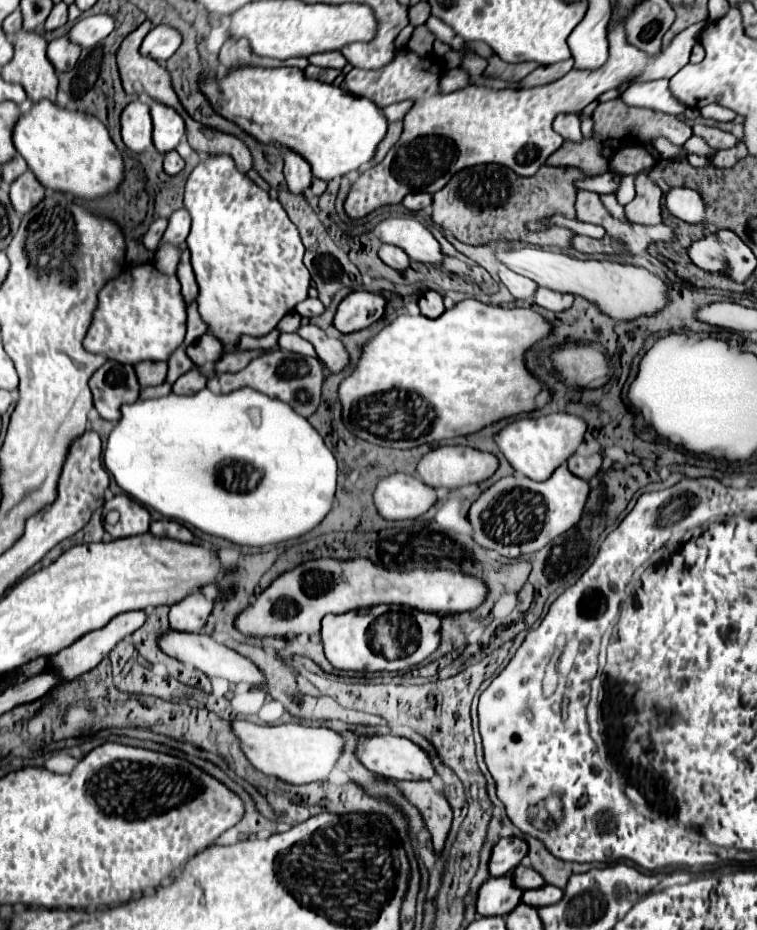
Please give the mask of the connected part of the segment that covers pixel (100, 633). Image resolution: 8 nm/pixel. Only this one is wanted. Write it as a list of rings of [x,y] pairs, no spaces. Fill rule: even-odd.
[[[129,611],[129,613],[121,613],[117,617],[113,617],[105,627],[101,629],[95,629],[95,631],[89,631],[87,635],[83,635],[81,639],[77,639],[73,645],[65,647],[63,651],[59,651],[53,659],[57,659],[57,663],[53,663],[53,667],[61,673],[63,679],[71,681],[83,673],[87,673],[89,669],[97,667],[113,649],[119,641],[123,641],[127,635],[131,635],[133,631],[137,631],[147,619],[147,611]]]

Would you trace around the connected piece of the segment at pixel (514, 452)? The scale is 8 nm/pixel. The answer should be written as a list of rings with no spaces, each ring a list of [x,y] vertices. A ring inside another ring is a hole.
[[[561,411],[541,417],[519,417],[517,421],[507,423],[495,435],[495,443],[517,473],[535,481],[545,481],[561,463],[565,463],[575,453],[583,441],[585,429],[587,425],[583,419]]]

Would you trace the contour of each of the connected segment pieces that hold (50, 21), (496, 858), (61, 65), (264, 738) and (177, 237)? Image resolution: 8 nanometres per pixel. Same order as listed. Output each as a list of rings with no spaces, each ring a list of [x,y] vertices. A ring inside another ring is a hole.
[[[59,3],[59,5],[53,7],[51,15],[47,17],[47,21],[45,21],[45,31],[53,31],[53,29],[65,25],[65,23],[67,23],[67,5],[65,5],[65,3]]]
[[[509,837],[509,839],[499,839],[499,843],[493,847],[491,861],[489,861],[489,873],[491,877],[503,877],[511,873],[523,857],[527,857],[529,845],[525,839]]]
[[[57,37],[49,43],[49,49],[47,49],[47,57],[49,61],[53,63],[55,71],[71,71],[79,59],[79,53],[81,53],[81,47],[71,43],[67,37]]]
[[[235,721],[233,731],[241,739],[243,753],[255,769],[263,771],[265,775],[275,775],[293,785],[327,781],[345,747],[345,737],[327,727],[303,727],[297,723],[273,727],[253,725],[249,721]]]
[[[179,209],[169,217],[169,227],[163,235],[163,241],[169,241],[177,247],[183,247],[189,231],[191,231],[191,217],[189,217],[187,209]]]

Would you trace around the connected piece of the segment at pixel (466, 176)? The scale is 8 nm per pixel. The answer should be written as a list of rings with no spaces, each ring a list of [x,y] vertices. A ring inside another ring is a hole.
[[[475,165],[453,175],[453,179],[433,195],[431,219],[467,245],[525,241],[537,247],[571,249],[571,239],[575,235],[571,229],[553,225],[551,229],[531,231],[527,227],[531,221],[543,221],[553,215],[575,219],[575,203],[571,203],[571,167],[555,169],[545,165],[537,175],[521,177],[503,165]]]

